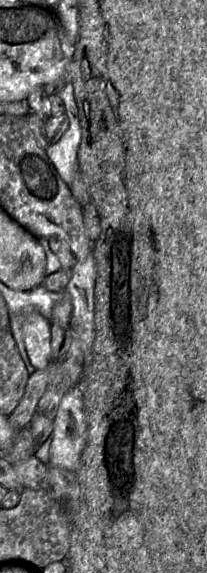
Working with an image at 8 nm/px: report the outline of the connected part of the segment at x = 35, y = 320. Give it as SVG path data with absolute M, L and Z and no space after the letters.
M39 312L27 315L23 323L24 344L30 364L35 370L47 368L52 361L50 322Z

